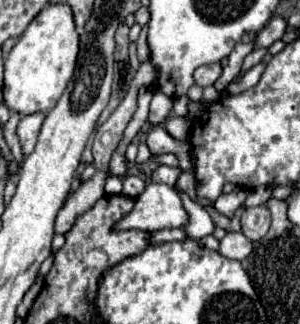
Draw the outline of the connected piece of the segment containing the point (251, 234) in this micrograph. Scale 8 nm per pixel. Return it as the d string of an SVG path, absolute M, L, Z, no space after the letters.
M264 206L246 208L242 212L242 232L250 240L260 240L270 228L270 212Z

